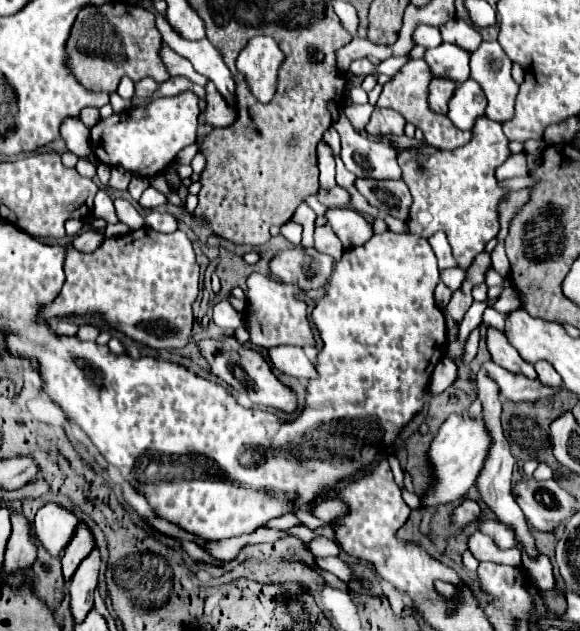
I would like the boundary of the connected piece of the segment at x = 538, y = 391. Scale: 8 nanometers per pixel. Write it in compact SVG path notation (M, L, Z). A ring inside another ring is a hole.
M492 360L486 362L486 370L500 386L500 394L508 400L514 400L514 402L548 400L556 392L560 392L560 388L544 386L538 378L532 380L532 378L524 378L524 374L512 374L510 370L504 370L502 366L496 366Z

